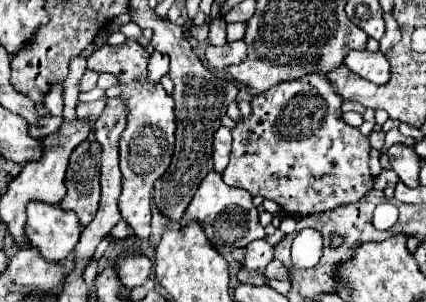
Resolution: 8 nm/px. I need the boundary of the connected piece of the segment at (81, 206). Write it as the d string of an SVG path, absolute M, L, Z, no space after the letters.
M83 141L69 159L65 175L67 195L59 205L65 211L75 211L81 227L87 227L93 221L99 207L99 159L101 145L89 141Z

